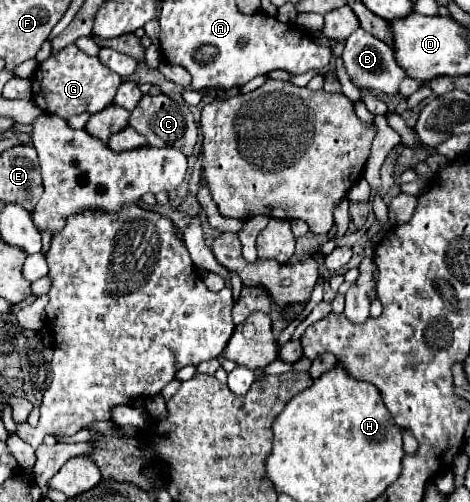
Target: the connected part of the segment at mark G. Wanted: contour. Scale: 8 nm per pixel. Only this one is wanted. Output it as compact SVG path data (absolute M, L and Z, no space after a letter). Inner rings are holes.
M68 45L58 55L48 57L38 65L38 79L34 79L34 103L52 115L68 119L72 115L90 113L96 115L114 103L114 93L122 83L114 71L106 69L98 57L90 57L82 53L76 45Z

